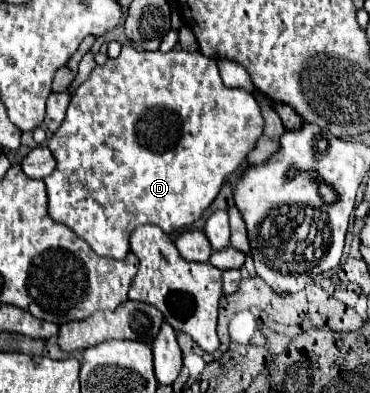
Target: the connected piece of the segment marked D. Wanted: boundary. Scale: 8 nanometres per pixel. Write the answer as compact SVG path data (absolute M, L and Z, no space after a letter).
M123 46L119 58L107 58L103 66L95 66L91 76L73 92L63 124L59 126L57 132L53 132L53 136L47 142L57 162L55 170L47 178L43 178L47 186L47 214L55 222L61 222L67 228L71 228L99 256L109 256L115 260L125 258L125 254L129 252L129 236L135 228L143 224L153 224L153 226L159 226L165 234L173 234L173 232L179 232L183 226L189 226L197 218L201 218L201 214L219 194L219 188L223 186L227 176L235 172L241 166L241 162L247 158L247 154L255 148L255 142L261 134L263 134L263 116L257 100L247 90L227 88L221 82L217 62L213 58L205 58L201 52L185 52L181 48L175 48L171 52L159 52L159 50L145 52L145 50L135 50L133 46Z

